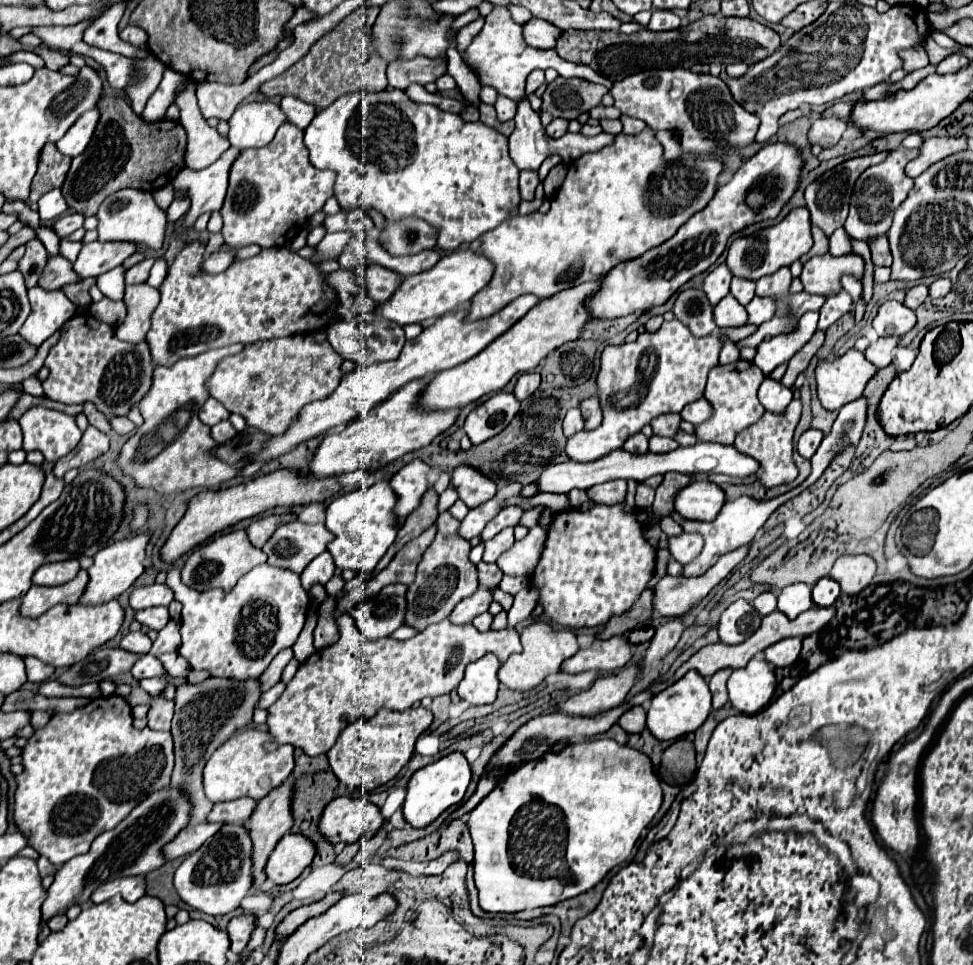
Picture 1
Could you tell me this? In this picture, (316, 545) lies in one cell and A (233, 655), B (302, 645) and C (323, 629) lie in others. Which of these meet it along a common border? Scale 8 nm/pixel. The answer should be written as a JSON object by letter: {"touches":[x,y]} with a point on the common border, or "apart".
{"A":{"touches":[283,567]},"B":"apart","C":"apart"}

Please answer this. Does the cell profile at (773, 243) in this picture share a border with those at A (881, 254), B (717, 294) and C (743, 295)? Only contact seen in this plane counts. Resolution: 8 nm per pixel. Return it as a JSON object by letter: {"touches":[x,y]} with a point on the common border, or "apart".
{"A":"apart","B":{"touches":[728,269]},"C":{"touches":[744,278]}}

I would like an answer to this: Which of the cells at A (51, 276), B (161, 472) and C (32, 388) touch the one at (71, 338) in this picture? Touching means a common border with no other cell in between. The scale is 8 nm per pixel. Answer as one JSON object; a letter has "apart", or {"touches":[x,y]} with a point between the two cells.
{"A":"apart","B":{"touches":[150,387]},"C":{"touches":[42,389]}}

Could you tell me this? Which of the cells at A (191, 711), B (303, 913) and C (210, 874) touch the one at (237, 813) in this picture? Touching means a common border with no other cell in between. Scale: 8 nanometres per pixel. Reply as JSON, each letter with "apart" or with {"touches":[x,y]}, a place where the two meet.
{"A":{"touches":[208,811]},"B":"apart","C":{"touches":[233,822]}}

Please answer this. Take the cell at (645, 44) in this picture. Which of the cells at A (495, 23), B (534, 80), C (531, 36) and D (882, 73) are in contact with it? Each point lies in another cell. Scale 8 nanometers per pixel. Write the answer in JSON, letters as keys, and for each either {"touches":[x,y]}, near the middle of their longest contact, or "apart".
{"A":{"touches":[584,64]},"B":"apart","C":{"touches":[557,40]},"D":{"touches":[766,57]}}

